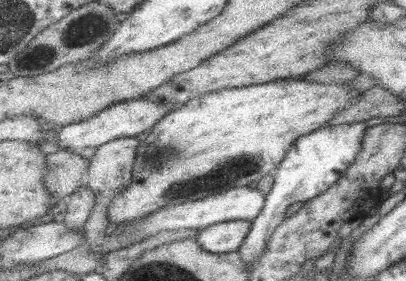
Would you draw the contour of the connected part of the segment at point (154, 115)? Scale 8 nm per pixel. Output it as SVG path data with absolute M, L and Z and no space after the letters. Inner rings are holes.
M145 97L119 102L100 111L95 117L90 117L86 121L74 122L59 128L59 135L56 138L57 146L60 148L60 151L72 150L72 152L88 148L88 146L97 149L99 146L107 145L108 142L116 139L134 137L138 136L140 132L144 132L144 130L152 130L172 110L174 108L170 104L150 102Z

